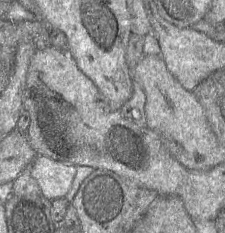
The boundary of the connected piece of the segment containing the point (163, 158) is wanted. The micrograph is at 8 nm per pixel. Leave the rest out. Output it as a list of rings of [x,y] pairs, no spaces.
[[[49,47],[35,50],[27,70],[22,108],[30,115],[27,140],[37,155],[74,166],[109,170],[159,195],[178,195],[188,170],[168,151],[162,137],[125,119],[120,110],[111,109],[96,85],[78,68],[67,49]]]

